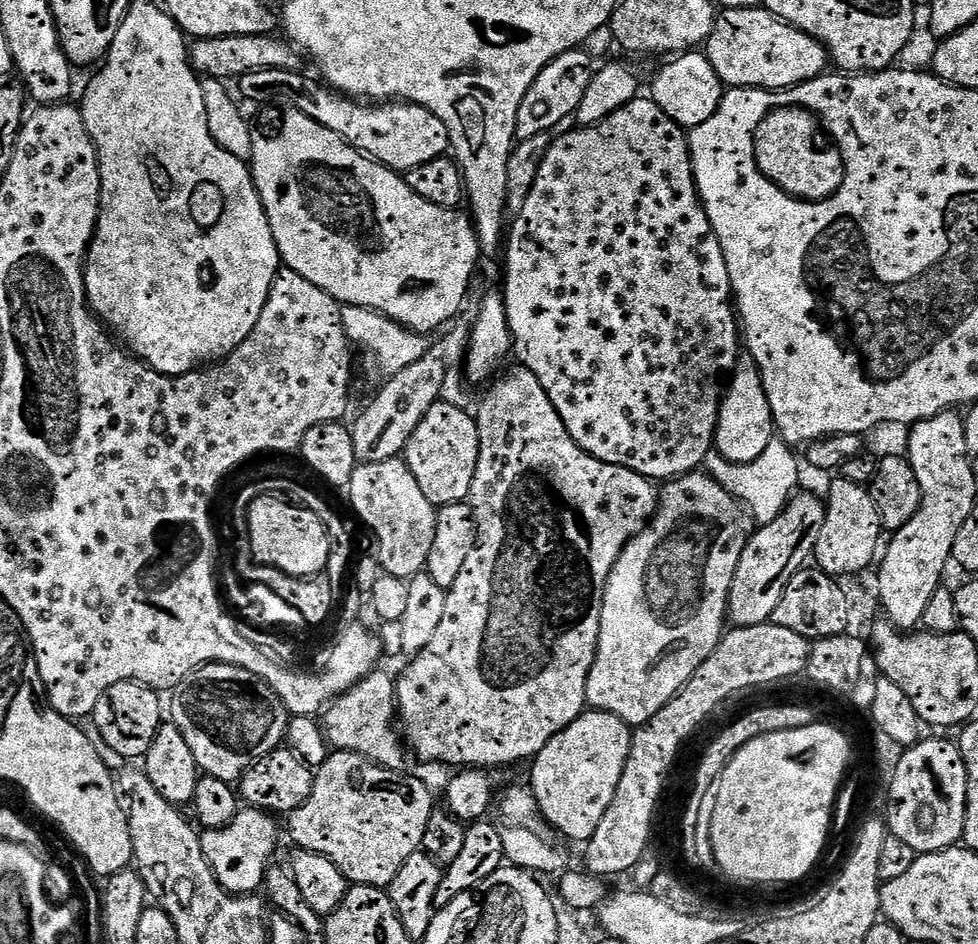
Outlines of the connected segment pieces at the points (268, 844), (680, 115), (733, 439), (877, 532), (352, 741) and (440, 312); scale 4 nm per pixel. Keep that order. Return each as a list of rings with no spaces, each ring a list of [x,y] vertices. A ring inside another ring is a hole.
[[[244,806],[226,826],[200,832],[202,854],[227,892],[247,896],[261,891],[264,873],[273,863],[272,855],[276,852],[276,824],[272,820],[275,819],[269,813]]]
[[[703,51],[685,52],[669,59],[665,64],[668,65],[652,80],[651,100],[679,128],[691,130],[702,126],[702,122],[706,122],[706,118],[710,118],[714,110],[718,110],[726,91],[725,84],[718,78],[714,66],[710,66],[707,55]]]
[[[744,358],[736,365],[720,401],[720,417],[716,423],[715,451],[721,452],[730,462],[754,462],[762,450],[774,438],[774,425],[770,402],[766,398],[760,369],[750,358]]]
[[[836,478],[828,488],[828,496],[826,495],[822,534],[818,534],[814,553],[815,567],[823,570],[827,576],[837,578],[864,572],[871,566],[872,559],[874,564],[881,551],[880,536],[882,537],[882,525],[871,491],[865,485]]]
[[[383,670],[371,672],[346,694],[333,700],[323,713],[322,727],[329,745],[337,752],[357,752],[383,768],[403,769],[406,744],[398,731],[396,682]]]
[[[264,106],[259,109],[259,112],[260,117],[254,120],[252,130],[254,138],[254,150],[250,161],[252,181],[256,184],[260,201],[266,210],[266,218],[270,222],[270,230],[274,234],[274,242],[280,251],[283,267],[302,274],[306,282],[314,282],[314,286],[326,290],[326,294],[330,294],[341,306],[362,306],[381,312],[382,315],[389,316],[401,329],[409,328],[412,332],[432,332],[435,328],[443,329],[449,322],[455,321],[459,317],[456,315],[459,314],[464,299],[468,296],[468,287],[472,284],[476,263],[482,260],[480,243],[476,237],[476,225],[472,223],[471,215],[464,210],[443,208],[434,206],[434,202],[426,202],[426,198],[410,190],[407,179],[401,173],[393,172],[385,164],[365,156],[357,148],[338,138],[334,130],[326,130],[326,126],[302,114],[302,110],[287,106]]]

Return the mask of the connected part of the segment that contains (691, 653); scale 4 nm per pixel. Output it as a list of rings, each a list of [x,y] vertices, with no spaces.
[[[697,470],[687,472],[684,476],[678,476],[675,480],[669,480],[659,489],[656,513],[648,521],[648,525],[634,537],[622,550],[610,578],[606,582],[604,601],[602,602],[602,622],[598,636],[598,650],[594,658],[594,666],[590,670],[590,678],[586,682],[587,707],[598,712],[609,712],[629,726],[639,726],[650,722],[658,710],[681,692],[690,682],[692,675],[710,658],[710,654],[720,645],[720,637],[726,631],[726,617],[728,615],[728,595],[730,586],[734,582],[734,574],[738,570],[738,558],[742,558],[742,550],[746,550],[750,535],[750,517],[743,504],[734,499],[727,490],[708,475],[707,471]]]

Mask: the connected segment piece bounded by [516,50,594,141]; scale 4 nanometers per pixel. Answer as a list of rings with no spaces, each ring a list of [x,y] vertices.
[[[584,50],[567,52],[547,64],[538,74],[534,86],[530,86],[526,98],[522,98],[516,119],[516,140],[551,133],[563,120],[571,121],[578,110],[578,102],[582,102],[582,94],[586,94],[586,86],[590,86],[593,71],[594,60]]]

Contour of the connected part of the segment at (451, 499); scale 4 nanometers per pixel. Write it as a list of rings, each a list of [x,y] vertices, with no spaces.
[[[437,402],[426,410],[426,418],[418,422],[418,430],[410,434],[402,459],[418,482],[422,494],[433,506],[459,504],[472,495],[474,470],[478,466],[478,426],[467,407]]]

